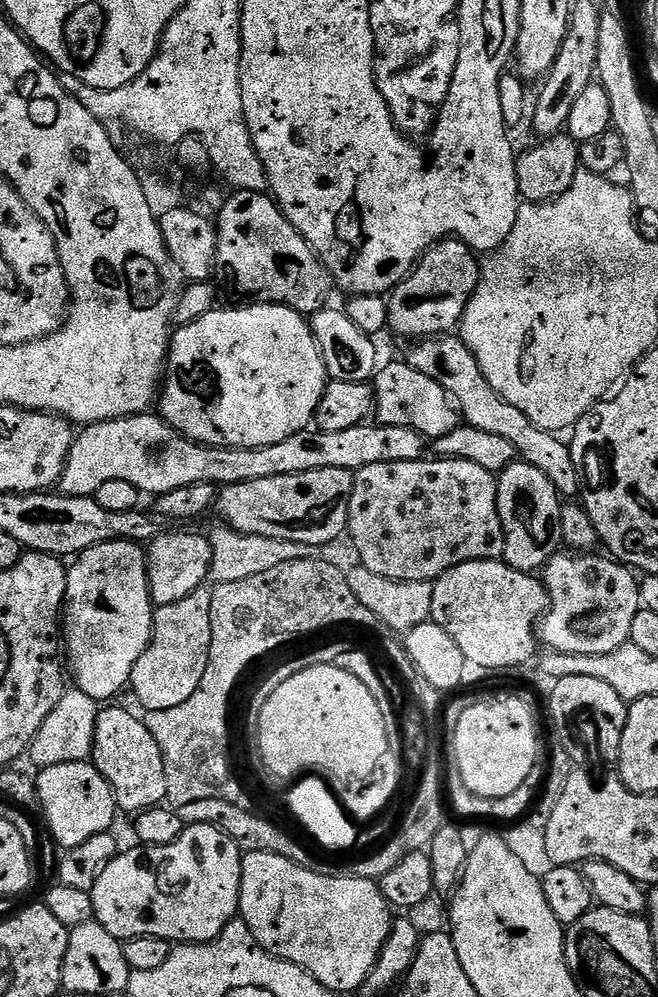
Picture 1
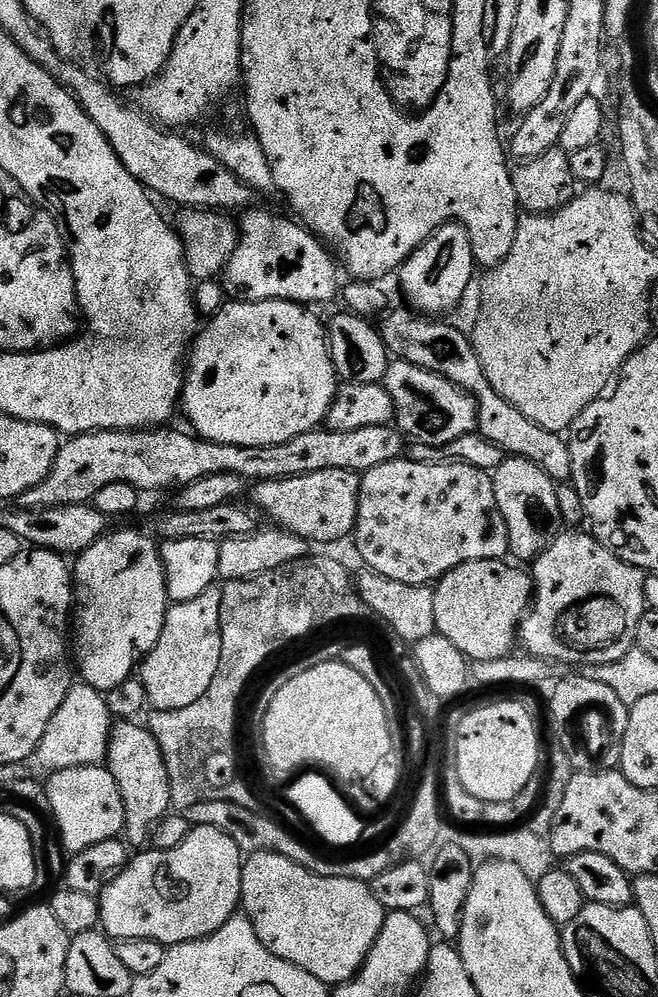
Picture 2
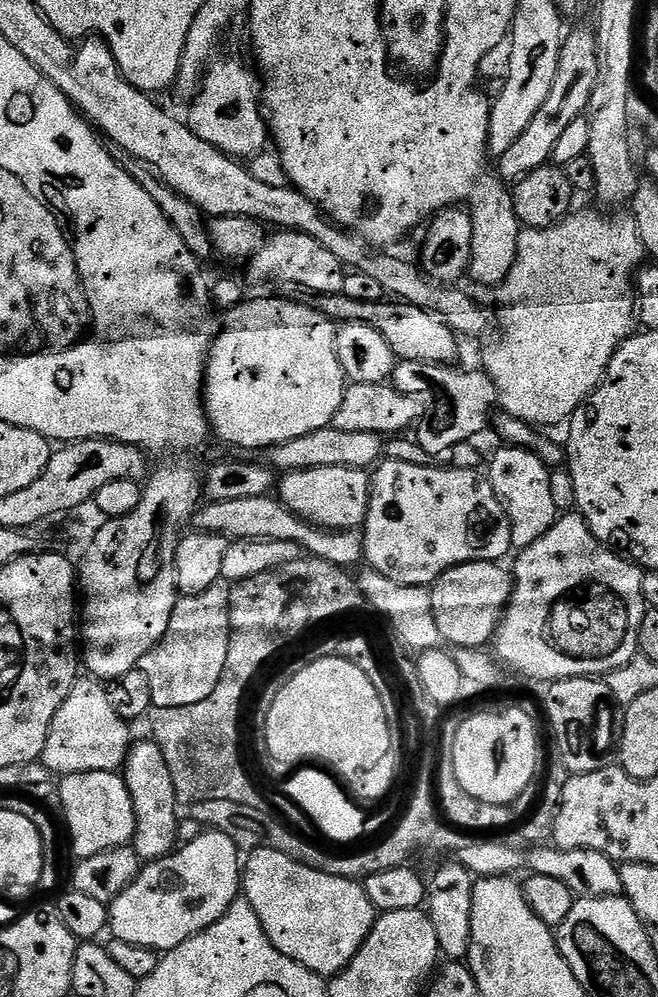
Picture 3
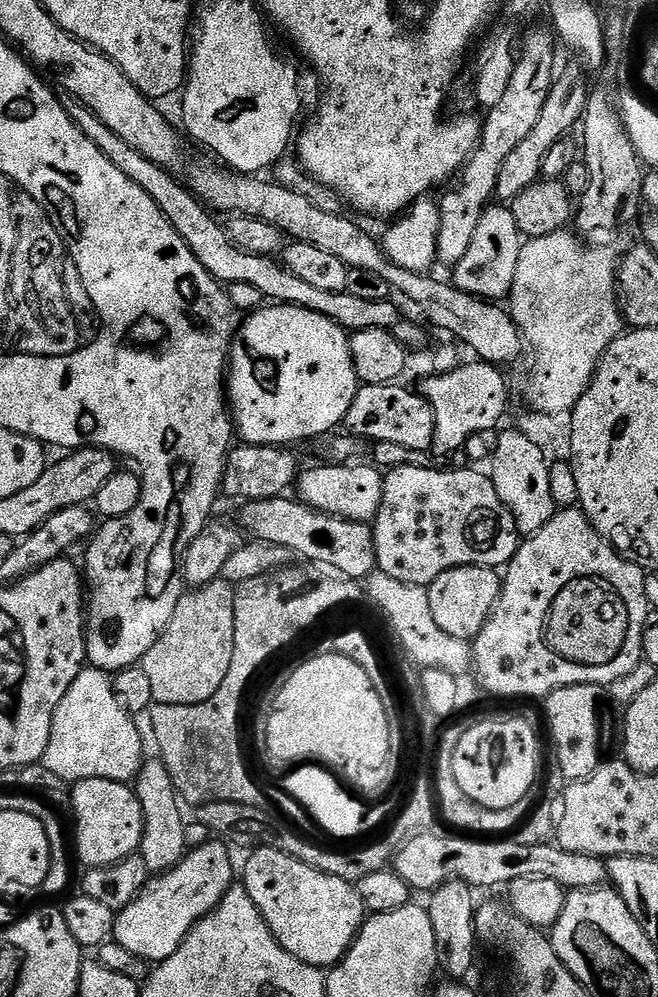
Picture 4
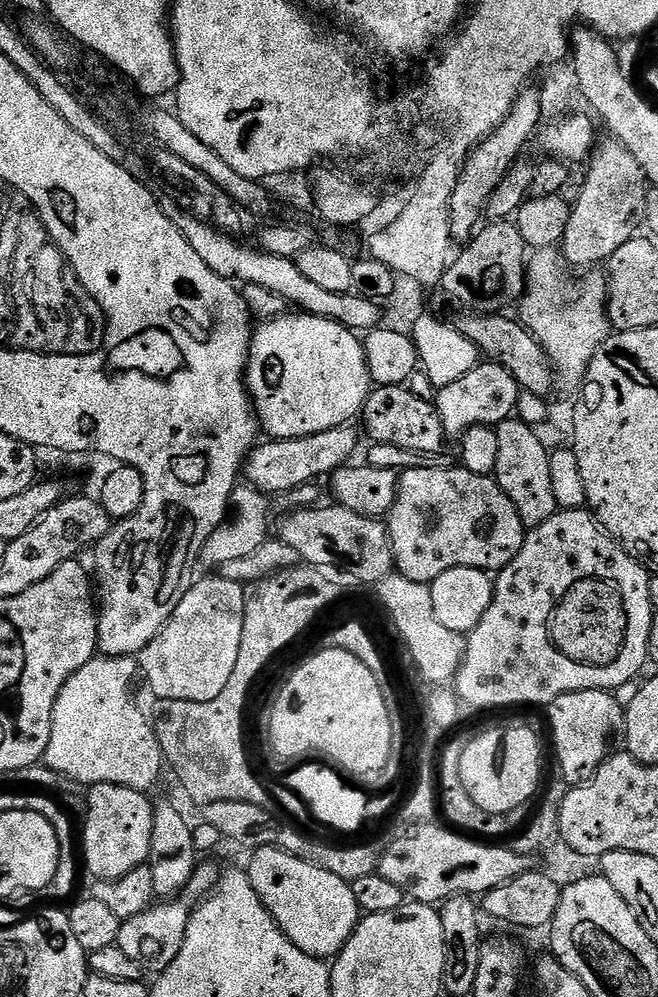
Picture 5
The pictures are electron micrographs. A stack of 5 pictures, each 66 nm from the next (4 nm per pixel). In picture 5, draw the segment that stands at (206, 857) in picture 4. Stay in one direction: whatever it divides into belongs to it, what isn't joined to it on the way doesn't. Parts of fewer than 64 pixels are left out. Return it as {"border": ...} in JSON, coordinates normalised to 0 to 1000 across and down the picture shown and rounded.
{"border":[[[310,865],[299,866],[298,872],[292,874],[289,885],[280,891],[278,901],[255,901],[248,905],[233,906],[231,910],[223,911],[216,917],[187,924],[175,946],[195,960],[204,961],[204,965],[210,965],[226,976],[251,975],[258,965],[271,961],[271,953],[277,953],[277,945],[283,941],[289,907],[284,907],[280,902],[292,903],[290,905],[312,902],[328,890],[330,882],[331,871]]]}

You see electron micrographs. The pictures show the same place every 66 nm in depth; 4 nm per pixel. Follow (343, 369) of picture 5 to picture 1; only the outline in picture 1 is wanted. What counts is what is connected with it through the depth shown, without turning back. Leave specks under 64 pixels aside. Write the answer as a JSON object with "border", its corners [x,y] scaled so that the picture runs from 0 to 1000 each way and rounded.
{"border":[[[377,303],[369,307],[372,309],[324,308],[322,312],[307,315],[307,319],[287,325],[272,326],[258,338],[252,368],[246,374],[246,388],[240,393],[240,413],[264,432],[277,434],[299,445],[321,445],[325,449],[416,447],[416,443],[429,443],[433,439],[441,439],[441,435],[464,432],[479,422],[483,403],[489,401],[492,388],[498,386],[502,378],[492,366],[492,360],[483,351],[483,343],[474,334],[474,326],[464,318],[432,305]]]}

